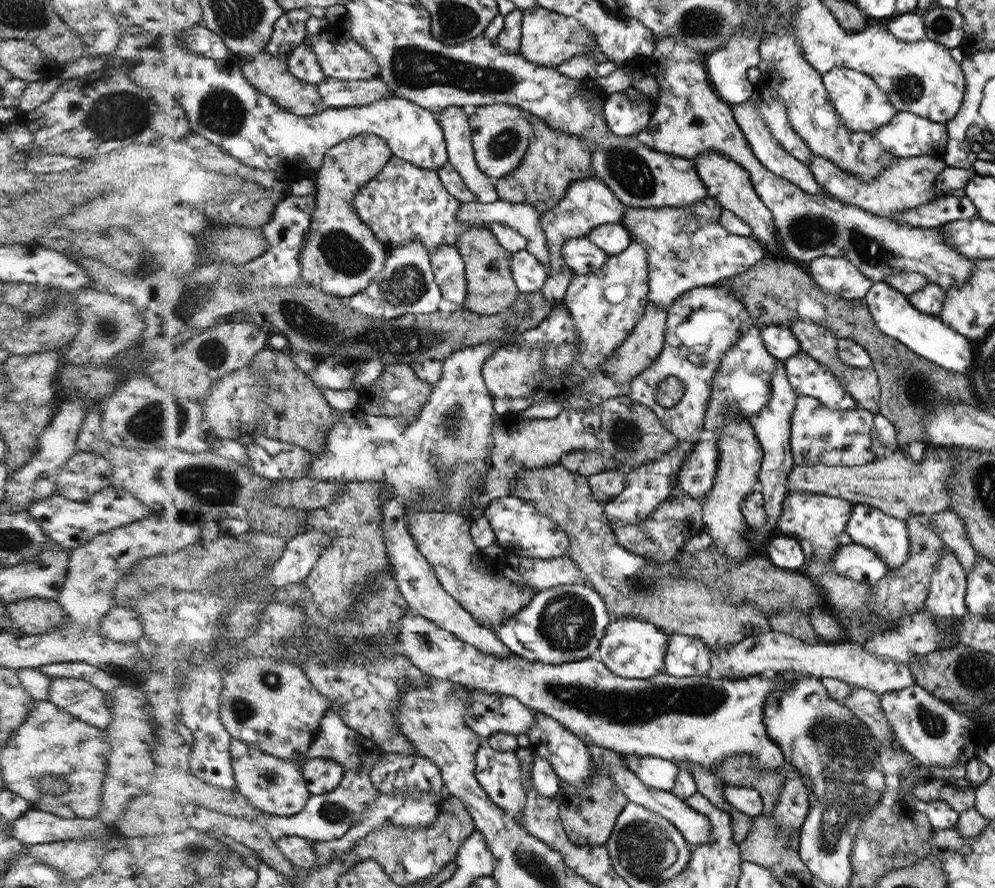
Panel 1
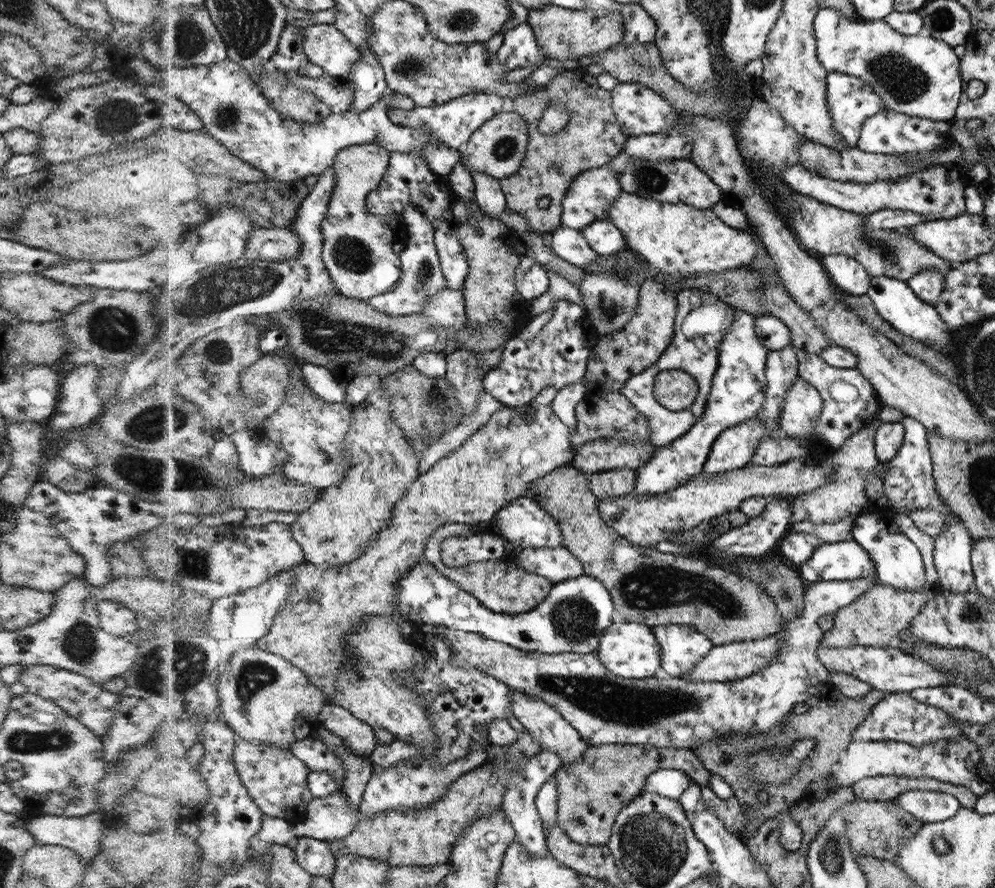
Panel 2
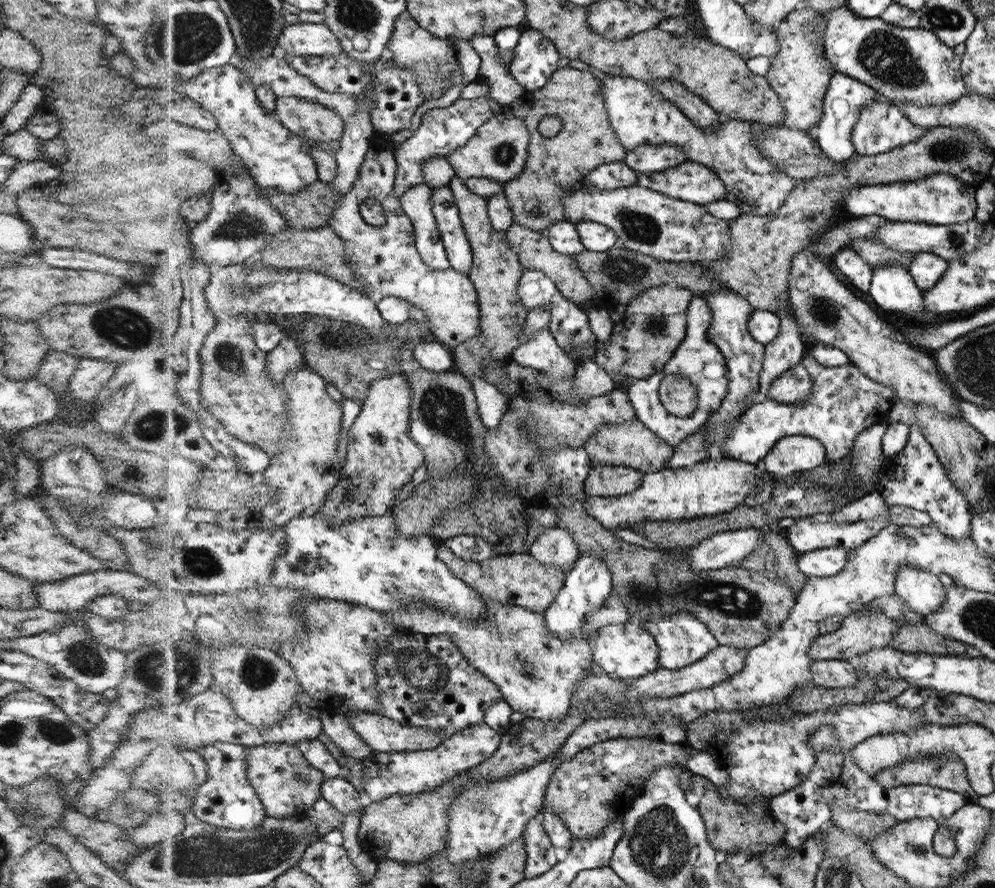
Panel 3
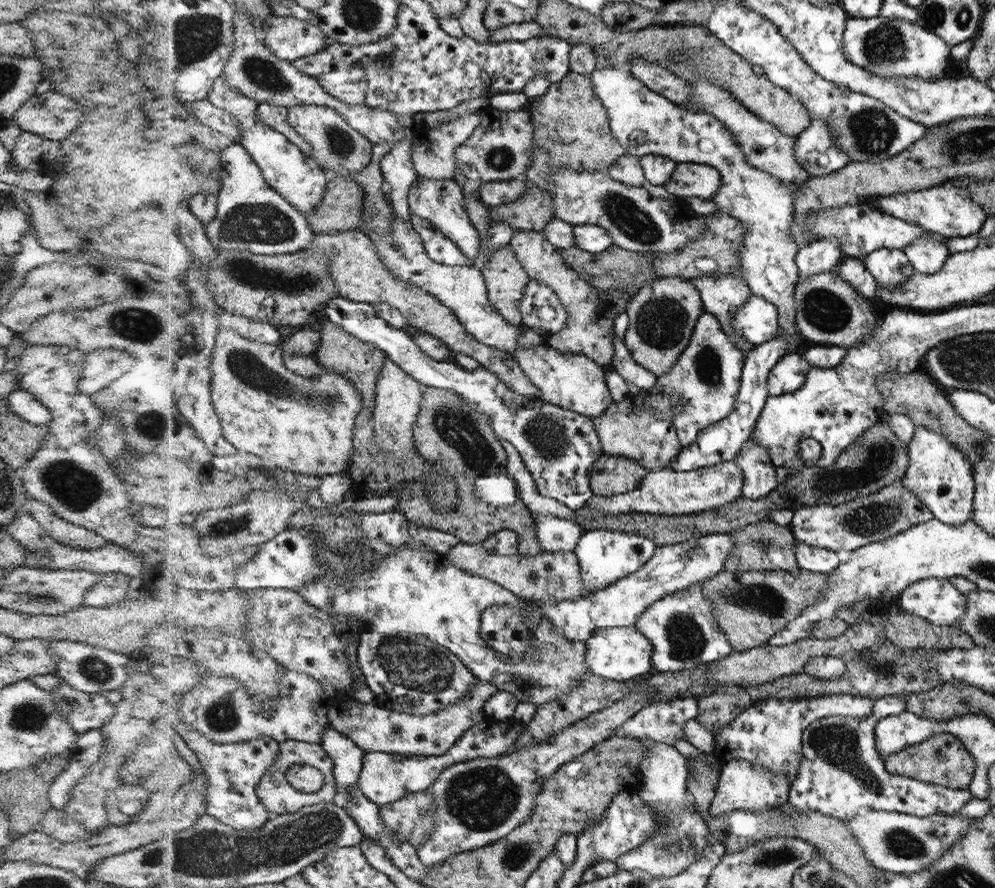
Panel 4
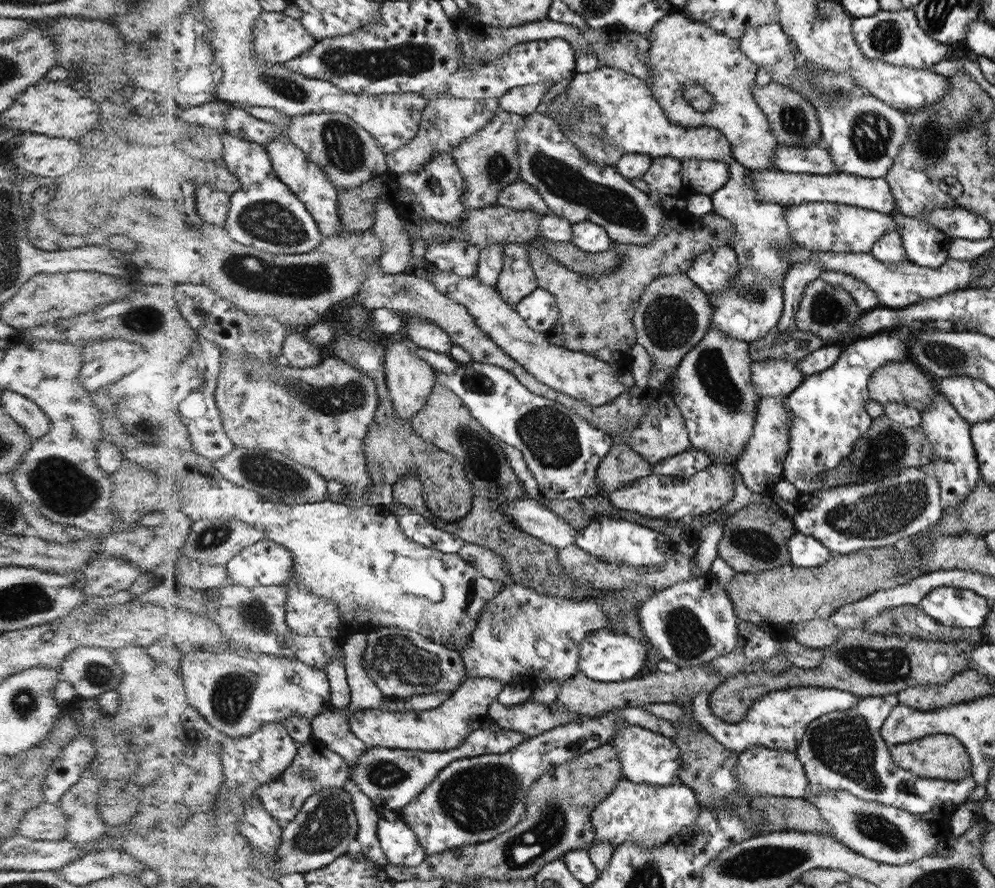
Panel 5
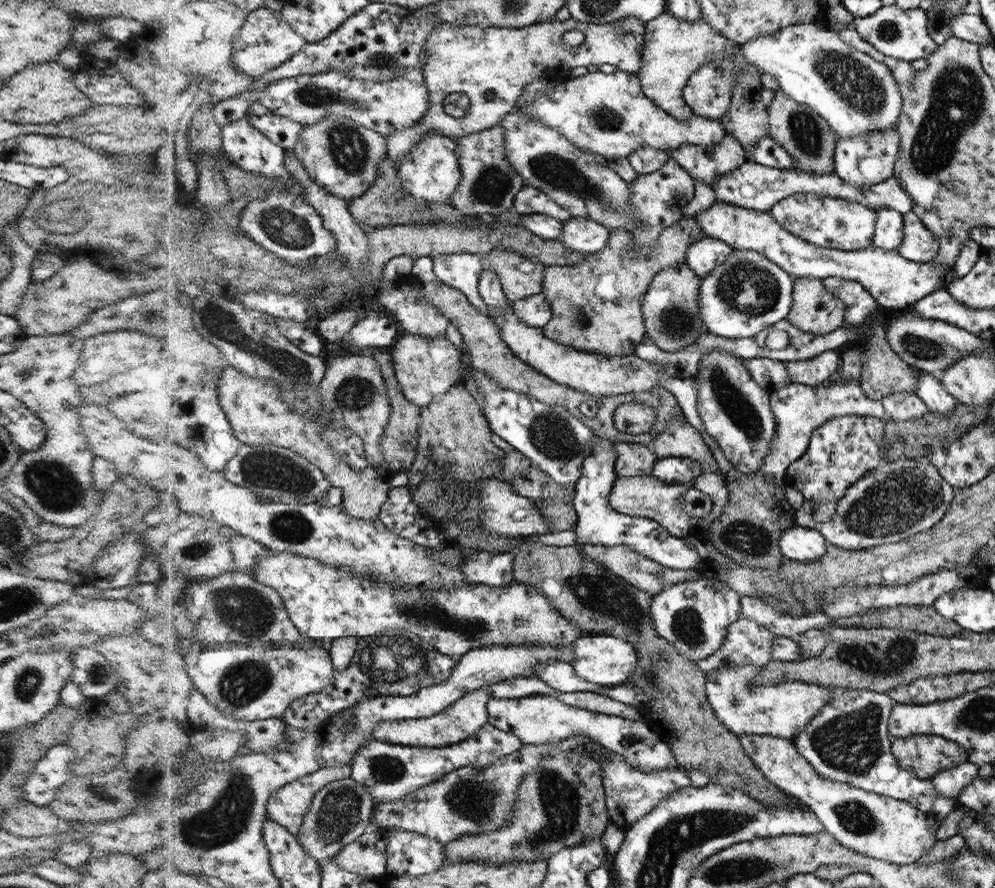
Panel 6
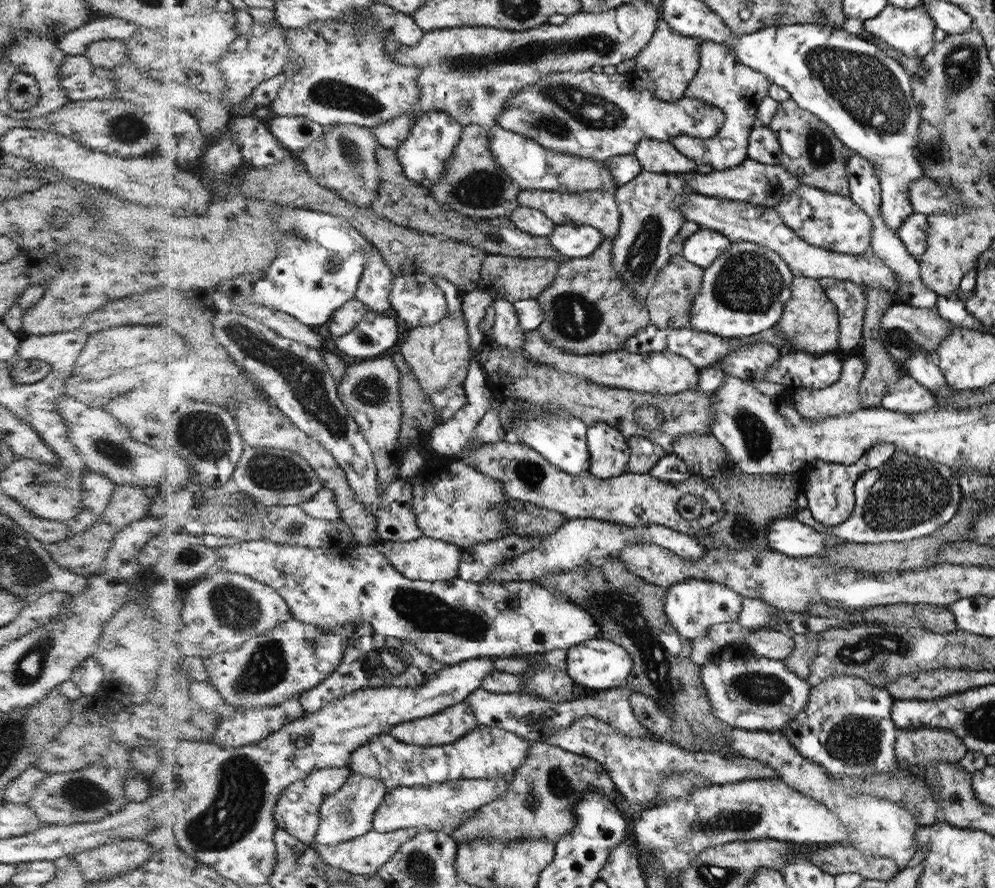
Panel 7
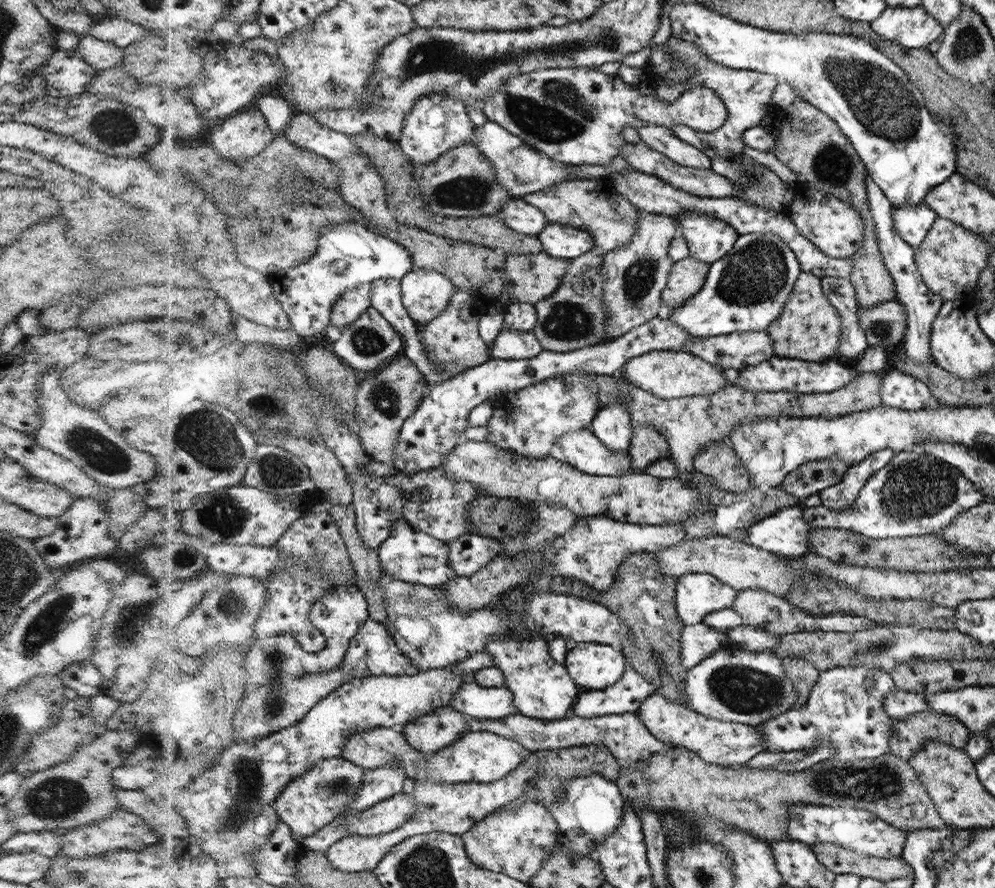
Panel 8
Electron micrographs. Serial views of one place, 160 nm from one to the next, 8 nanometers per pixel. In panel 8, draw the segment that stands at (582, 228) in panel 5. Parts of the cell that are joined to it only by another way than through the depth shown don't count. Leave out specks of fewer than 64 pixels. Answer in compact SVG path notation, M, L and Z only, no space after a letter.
M547 223L537 237L544 252L567 260L580 257L595 246L595 239L588 231L558 223Z

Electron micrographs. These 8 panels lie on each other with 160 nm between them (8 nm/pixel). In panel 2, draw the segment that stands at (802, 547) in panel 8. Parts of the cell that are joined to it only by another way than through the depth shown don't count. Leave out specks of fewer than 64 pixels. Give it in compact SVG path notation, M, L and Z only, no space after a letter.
M855 541L824 543L797 569L806 584L872 579L872 576L877 576L871 556Z

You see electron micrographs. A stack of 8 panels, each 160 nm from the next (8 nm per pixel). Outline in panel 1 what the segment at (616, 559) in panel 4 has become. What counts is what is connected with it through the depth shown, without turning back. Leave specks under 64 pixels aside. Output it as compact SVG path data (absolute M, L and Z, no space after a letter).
M563 585L539 591L520 612L498 628L490 629L514 655L532 662L558 665L597 655L609 625L608 614L603 596L592 586Z

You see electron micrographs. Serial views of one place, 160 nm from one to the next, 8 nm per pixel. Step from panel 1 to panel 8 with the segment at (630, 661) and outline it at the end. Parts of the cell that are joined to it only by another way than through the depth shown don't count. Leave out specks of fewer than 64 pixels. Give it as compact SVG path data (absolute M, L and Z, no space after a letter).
M576 643L566 654L563 666L574 681L588 691L614 685L627 669L622 652L600 643Z

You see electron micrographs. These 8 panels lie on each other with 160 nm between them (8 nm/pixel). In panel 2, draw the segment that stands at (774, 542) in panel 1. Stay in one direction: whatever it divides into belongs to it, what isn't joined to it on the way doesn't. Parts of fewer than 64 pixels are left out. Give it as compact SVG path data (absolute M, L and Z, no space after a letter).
M790 531L777 547L785 562L797 568L807 562L820 546L820 539L814 535Z

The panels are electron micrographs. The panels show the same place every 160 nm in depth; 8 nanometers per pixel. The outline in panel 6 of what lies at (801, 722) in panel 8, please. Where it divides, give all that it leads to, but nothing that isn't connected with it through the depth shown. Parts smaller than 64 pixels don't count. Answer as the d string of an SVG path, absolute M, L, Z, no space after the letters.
M842 686L829 687L831 696L826 706L807 724L806 728L792 741L805 759L820 775L834 782L845 782L850 786L860 787L862 790L888 796L895 800L908 802L925 813L932 812L934 796L950 796L958 799L965 786L978 777L979 767L967 760L954 768L937 772L932 779L919 779L914 773L906 772L899 766L899 761L891 750L892 736L889 733L891 710L896 705L895 699L887 693L873 690L856 690Z

